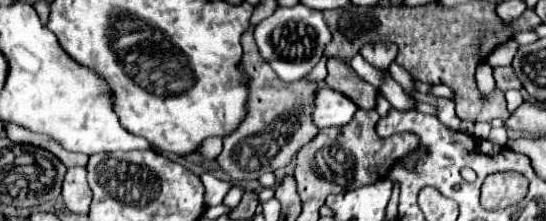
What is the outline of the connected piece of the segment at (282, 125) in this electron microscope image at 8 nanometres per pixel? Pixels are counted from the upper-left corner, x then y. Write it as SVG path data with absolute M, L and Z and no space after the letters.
M250 26L242 34L242 66L250 78L248 116L234 134L224 138L224 150L218 156L218 164L224 172L228 172L234 184L256 180L262 172L276 172L278 168L288 166L290 160L298 154L298 150L318 134L318 128L312 122L312 112L314 94L320 88L320 84L308 82L304 78L298 82L282 82L274 74L270 64L260 56L252 34L254 26Z

